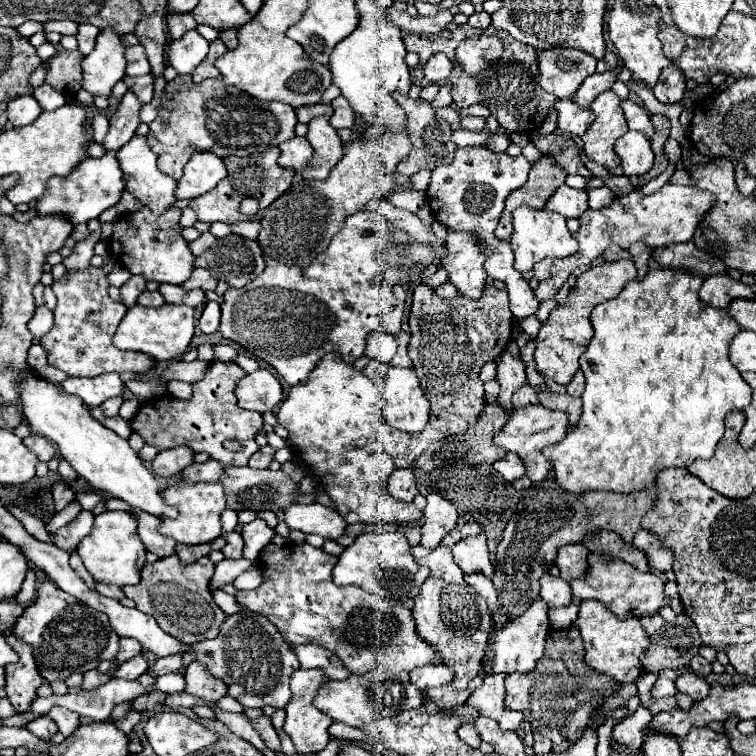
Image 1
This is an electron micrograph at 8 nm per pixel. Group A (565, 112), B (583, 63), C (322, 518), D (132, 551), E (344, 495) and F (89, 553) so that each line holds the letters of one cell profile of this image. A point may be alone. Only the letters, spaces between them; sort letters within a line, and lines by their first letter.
A
B
C
D F
E

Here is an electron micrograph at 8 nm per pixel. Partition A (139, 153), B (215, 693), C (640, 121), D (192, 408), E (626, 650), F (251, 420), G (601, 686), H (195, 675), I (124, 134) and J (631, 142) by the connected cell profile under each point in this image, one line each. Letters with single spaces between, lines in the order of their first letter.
A
B H
C
D F
E
G
I
J

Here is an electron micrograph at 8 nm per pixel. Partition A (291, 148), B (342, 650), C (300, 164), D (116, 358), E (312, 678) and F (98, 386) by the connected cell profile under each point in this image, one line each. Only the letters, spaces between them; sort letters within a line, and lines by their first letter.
A C
B
D
E
F

